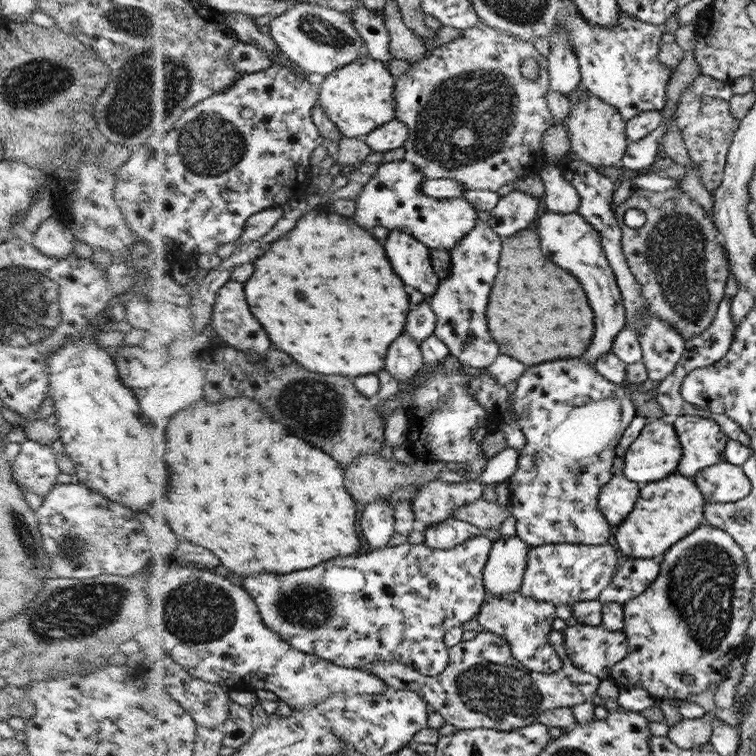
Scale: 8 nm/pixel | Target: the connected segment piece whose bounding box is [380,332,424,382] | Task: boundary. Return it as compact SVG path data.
M405 332L397 342L394 348L390 348L386 371L380 373L383 376L389 372L399 382L408 382L424 364L422 352L419 344L416 344L412 338L408 338Z

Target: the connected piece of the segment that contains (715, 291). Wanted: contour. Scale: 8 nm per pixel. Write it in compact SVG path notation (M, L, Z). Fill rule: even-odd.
M680 186L676 188L666 188L662 191L644 191L643 188L634 188L630 198L626 199L619 207L614 209L615 217L617 218L618 224L620 225L622 231L622 248L624 251L624 256L626 257L627 263L629 264L630 272L635 277L635 280L640 286L641 295L645 299L646 305L651 306L651 310L654 312L654 317L662 318L661 320L668 321L672 324L672 327L676 329L678 333L681 334L685 341L691 340L694 337L702 335L702 332L708 330L713 325L713 319L717 315L717 309L721 306L724 300L724 293L726 284L730 284L730 257L726 255L726 245L723 239L723 234L721 229L717 227L717 223L714 220L714 215L710 216L707 210L704 210L702 206L696 204L687 194L684 192ZM630 208L639 208L645 212L647 221L641 228L632 229L624 223L624 213Z

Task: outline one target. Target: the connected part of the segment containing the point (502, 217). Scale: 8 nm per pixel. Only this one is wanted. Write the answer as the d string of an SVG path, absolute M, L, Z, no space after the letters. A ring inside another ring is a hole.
M513 190L502 197L490 211L487 223L503 239L527 229L538 216L538 198Z

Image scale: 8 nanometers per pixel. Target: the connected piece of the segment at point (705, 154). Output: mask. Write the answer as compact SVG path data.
M684 91L679 98L675 120L692 162L700 165L702 184L706 190L715 192L724 182L725 163L728 162L729 148L737 132L740 120L731 111L729 101L718 97L704 96Z

